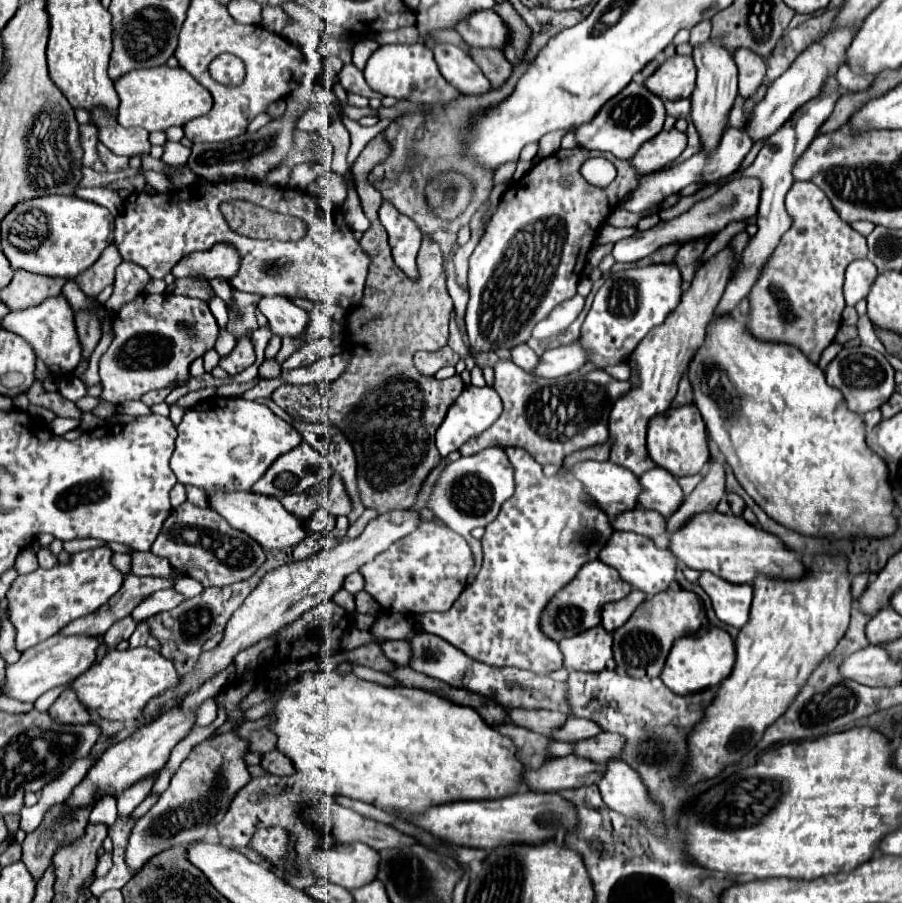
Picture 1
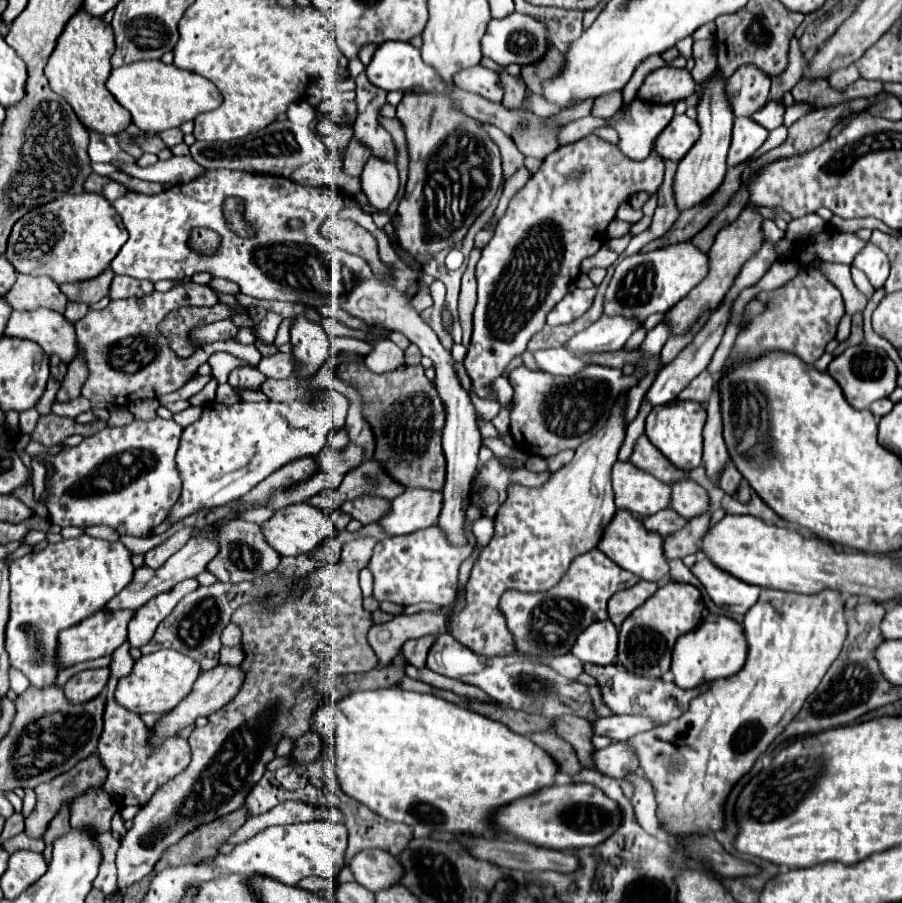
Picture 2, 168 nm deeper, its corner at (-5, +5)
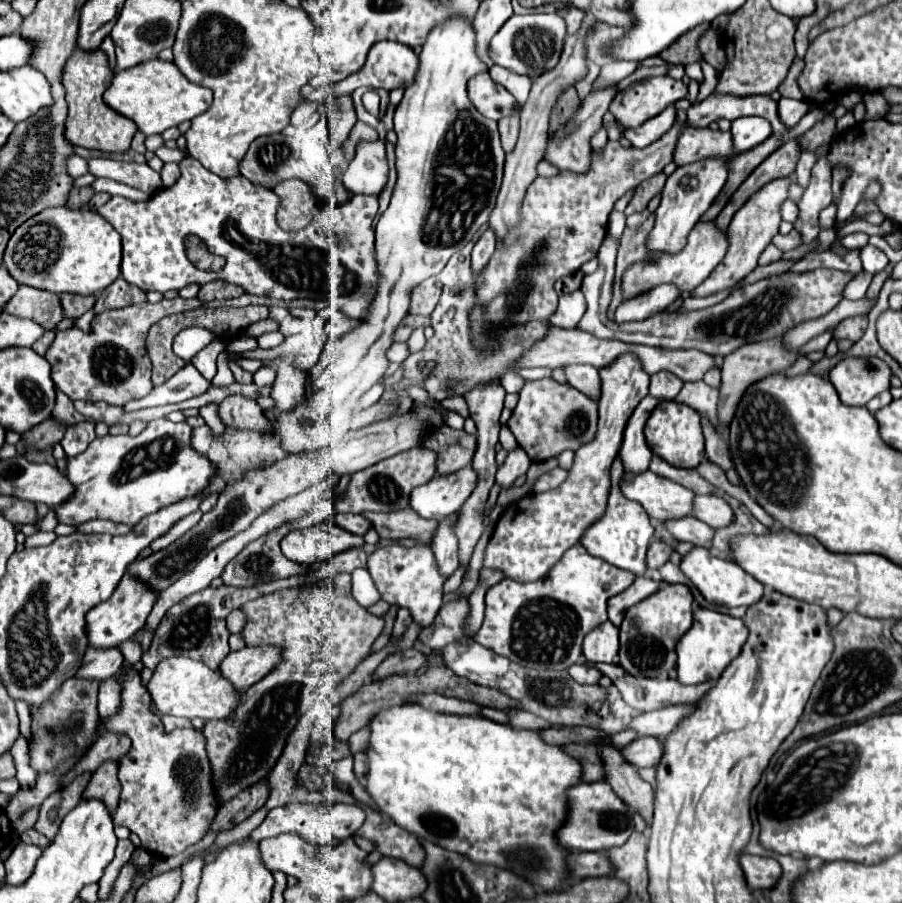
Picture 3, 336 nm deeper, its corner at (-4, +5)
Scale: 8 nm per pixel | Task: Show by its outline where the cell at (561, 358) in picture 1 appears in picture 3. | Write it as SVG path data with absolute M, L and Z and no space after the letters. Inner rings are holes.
M662 284L656 286L652 292L636 296L632 300L622 302L616 312L614 312L614 322L624 324L624 322L636 322L636 320L646 320L658 312L662 312L666 306L670 306L680 292L672 284Z

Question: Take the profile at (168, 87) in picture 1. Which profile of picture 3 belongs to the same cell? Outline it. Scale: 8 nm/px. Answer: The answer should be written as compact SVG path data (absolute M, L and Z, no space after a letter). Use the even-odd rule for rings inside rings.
M156 58L128 70L118 70L114 74L110 88L104 92L104 100L110 108L120 112L122 116L134 120L144 136L150 136L162 134L166 128L178 126L184 120L200 116L210 108L214 94L204 86L188 82L186 76L182 76L182 72L172 62Z

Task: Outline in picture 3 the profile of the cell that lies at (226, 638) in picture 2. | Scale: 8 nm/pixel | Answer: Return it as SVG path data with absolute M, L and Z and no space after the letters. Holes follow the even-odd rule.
M234 610L234 612L228 616L228 620L226 620L226 626L228 626L230 634L238 634L238 632L244 628L244 624L246 624L246 618L244 618L244 614L242 614L240 610Z

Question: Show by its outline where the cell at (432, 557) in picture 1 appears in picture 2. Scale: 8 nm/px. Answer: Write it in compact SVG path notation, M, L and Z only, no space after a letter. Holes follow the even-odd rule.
M437 526L407 536L387 538L375 546L367 566L375 578L373 596L379 602L387 600L401 606L419 604L419 602L433 602L439 606L453 604L457 594L457 572L461 562L471 556L471 550L473 550L471 544L463 548L447 544L443 532Z

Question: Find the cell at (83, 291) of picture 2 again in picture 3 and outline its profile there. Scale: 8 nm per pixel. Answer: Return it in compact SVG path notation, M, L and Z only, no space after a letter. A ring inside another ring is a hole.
M70 292L60 296L64 316L66 318L80 318L86 310L90 310L96 302L96 296L70 296Z

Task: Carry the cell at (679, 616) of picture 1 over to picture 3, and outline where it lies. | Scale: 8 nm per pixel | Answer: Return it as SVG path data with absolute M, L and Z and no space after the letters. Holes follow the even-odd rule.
M662 584L654 594L628 608L620 624L620 666L632 676L664 678L676 666L676 642L690 630L694 596L686 584Z

